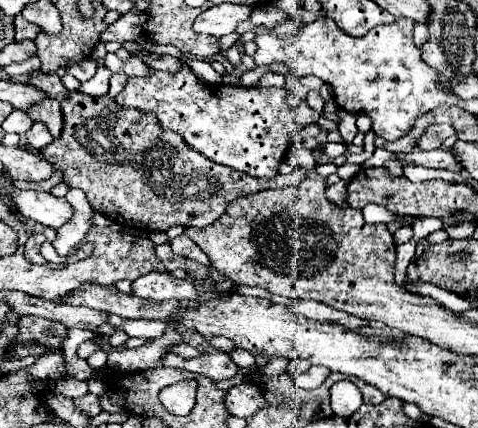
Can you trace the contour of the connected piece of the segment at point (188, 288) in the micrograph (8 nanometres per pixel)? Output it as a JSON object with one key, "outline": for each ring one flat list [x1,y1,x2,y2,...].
{"outline":[[153,271,151,275,143,275,133,281,133,293,139,297,147,297,153,301,169,301,169,299,197,299,197,289,189,279,177,279,167,271]]}

